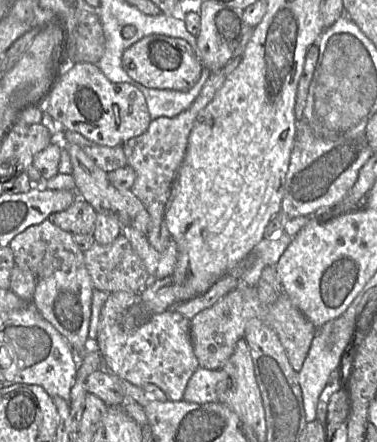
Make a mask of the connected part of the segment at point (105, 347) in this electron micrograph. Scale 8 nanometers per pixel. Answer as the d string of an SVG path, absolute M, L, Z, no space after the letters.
M110 293L101 308L95 342L105 368L135 386L151 383L159 387L169 401L181 401L187 383L200 367L190 338L190 320L174 309L155 314L132 330L121 325L123 314L134 306L139 293Z

